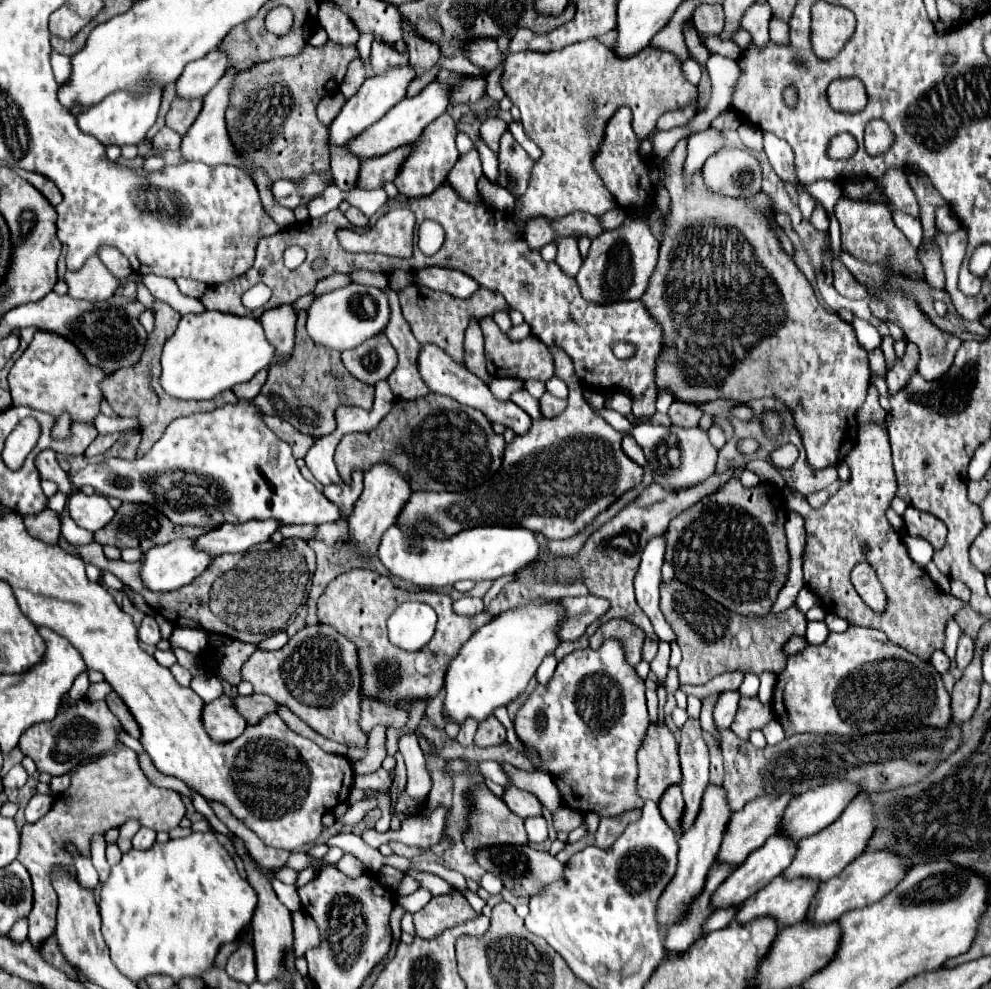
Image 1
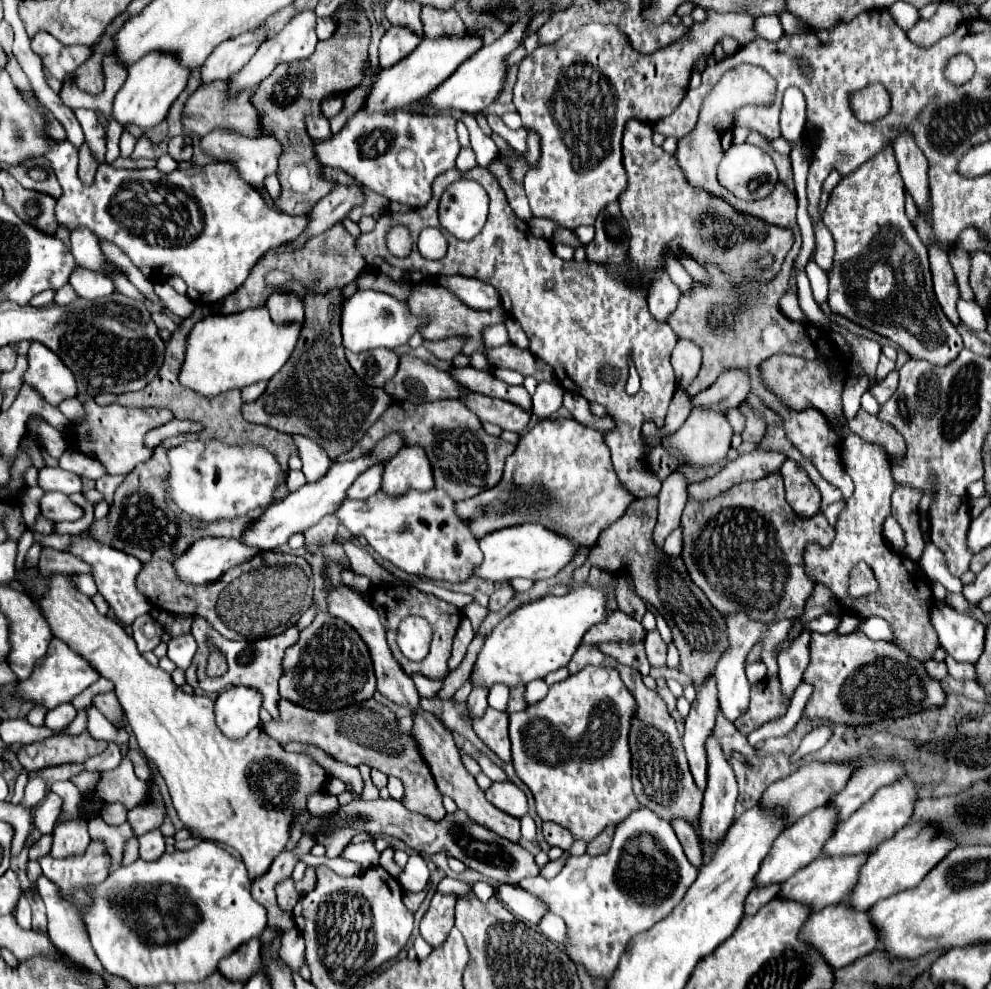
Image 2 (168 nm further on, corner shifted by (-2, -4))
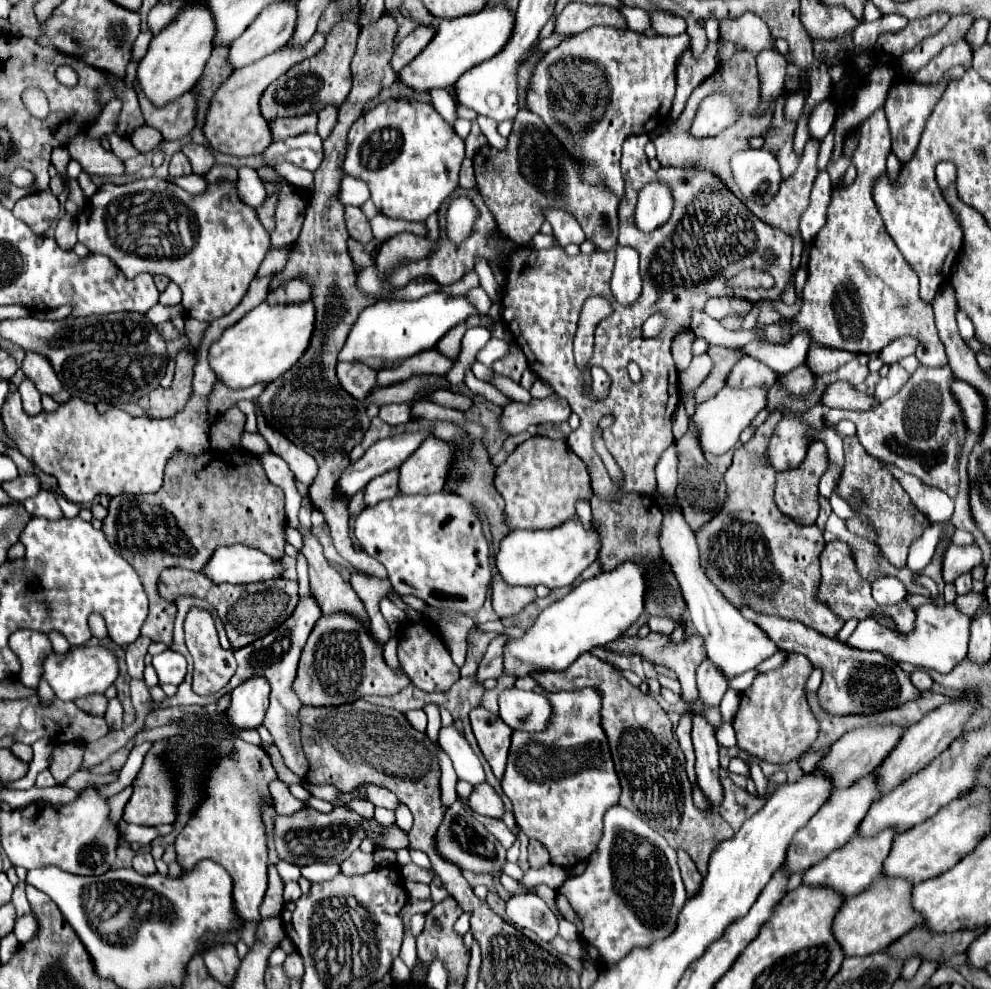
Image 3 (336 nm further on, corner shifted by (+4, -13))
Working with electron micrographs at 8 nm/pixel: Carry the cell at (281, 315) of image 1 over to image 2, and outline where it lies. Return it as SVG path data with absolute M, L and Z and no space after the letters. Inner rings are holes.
M272 292L266 302L276 322L300 322L304 320L304 300L294 292Z

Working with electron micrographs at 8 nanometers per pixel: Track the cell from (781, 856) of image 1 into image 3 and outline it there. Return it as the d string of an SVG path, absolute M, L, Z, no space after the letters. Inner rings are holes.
M872 773L862 777L858 783L854 783L848 789L834 791L832 797L828 799L828 803L824 803L824 807L820 807L820 811L816 811L816 815L812 815L812 819L800 831L796 831L792 843L786 851L784 869L788 869L790 875L796 871L806 871L808 867L822 861L832 851L844 847L848 843L848 839L852 839L856 835L856 827L860 825L860 819L864 819L870 803L876 799L880 799L880 793L878 793Z

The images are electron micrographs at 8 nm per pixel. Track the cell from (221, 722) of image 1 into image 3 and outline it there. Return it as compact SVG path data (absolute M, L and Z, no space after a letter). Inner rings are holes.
M248 679L248 683L232 689L230 707L224 711L230 727L234 731L240 729L256 729L264 721L264 713L268 709L268 693L270 687L264 679Z

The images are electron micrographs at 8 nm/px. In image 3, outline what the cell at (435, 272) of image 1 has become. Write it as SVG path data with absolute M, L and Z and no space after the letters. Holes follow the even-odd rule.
M474 287L474 289L466 291L464 297L466 297L468 303L470 303L478 313L482 313L482 315L486 315L486 313L490 311L490 307L492 307L492 301L490 301L490 297L484 293L482 287Z

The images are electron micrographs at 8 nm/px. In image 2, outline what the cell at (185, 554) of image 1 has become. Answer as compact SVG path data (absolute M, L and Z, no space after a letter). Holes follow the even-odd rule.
M202 538L194 542L180 558L176 558L174 568L180 580L188 584L208 584L216 582L226 570L248 562L262 550L246 546L234 538Z

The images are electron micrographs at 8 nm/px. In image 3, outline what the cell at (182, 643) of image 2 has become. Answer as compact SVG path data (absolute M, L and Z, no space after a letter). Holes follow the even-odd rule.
M166 649L164 653L156 655L152 659L152 665L160 677L160 685L162 683L172 683L172 685L180 685L184 675L186 675L186 659L182 653L172 653L172 649Z

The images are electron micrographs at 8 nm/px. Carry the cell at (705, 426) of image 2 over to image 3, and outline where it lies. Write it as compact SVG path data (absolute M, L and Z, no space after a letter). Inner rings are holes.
M724 387L712 399L708 399L700 407L696 407L696 413L692 417L696 431L698 431L700 449L704 453L712 453L712 455L722 455L722 453L730 451L736 445L740 433L750 425L750 421L764 407L766 407L766 389L764 387L756 387L756 389Z

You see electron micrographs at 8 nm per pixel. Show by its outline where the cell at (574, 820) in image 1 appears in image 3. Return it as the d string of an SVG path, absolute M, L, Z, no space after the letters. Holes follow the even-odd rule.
M530 839L530 845L528 845L528 861L532 867L542 867L550 861L550 853L548 849L536 839Z

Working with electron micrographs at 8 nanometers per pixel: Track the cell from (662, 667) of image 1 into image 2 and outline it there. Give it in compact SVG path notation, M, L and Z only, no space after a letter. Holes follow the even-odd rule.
M658 630L648 632L646 636L646 654L652 666L664 666L666 664L666 644Z

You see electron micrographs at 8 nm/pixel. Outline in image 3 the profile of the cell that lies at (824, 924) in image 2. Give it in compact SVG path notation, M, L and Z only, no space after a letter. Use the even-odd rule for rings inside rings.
M876 879L864 893L844 899L832 923L834 939L838 941L844 957L864 957L884 951L890 943L916 927L920 923L920 915L912 911L910 891L912 887L908 887L904 879L896 879L896 883L884 883L884 879Z

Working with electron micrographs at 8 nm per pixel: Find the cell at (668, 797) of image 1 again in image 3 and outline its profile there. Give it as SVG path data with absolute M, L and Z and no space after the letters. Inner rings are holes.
M678 851L678 865L680 865L680 871L682 871L682 879L684 879L686 891L688 891L688 893L696 891L696 887L700 887L702 875L698 873L696 865L692 863L692 859L690 859L684 851Z

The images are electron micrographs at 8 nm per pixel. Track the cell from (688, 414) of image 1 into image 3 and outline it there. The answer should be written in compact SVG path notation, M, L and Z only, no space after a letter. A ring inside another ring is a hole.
M744 357L736 363L726 377L728 387L736 389L750 389L750 387L772 387L776 383L776 373L760 363L754 357Z

